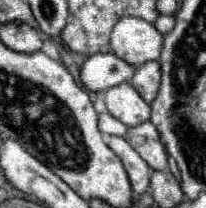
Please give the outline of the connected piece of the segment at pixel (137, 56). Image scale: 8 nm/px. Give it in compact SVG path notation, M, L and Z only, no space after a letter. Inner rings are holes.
M122 17L112 29L110 47L114 55L134 67L140 67L142 63L160 57L162 37L164 35L158 33L152 23L140 17Z

